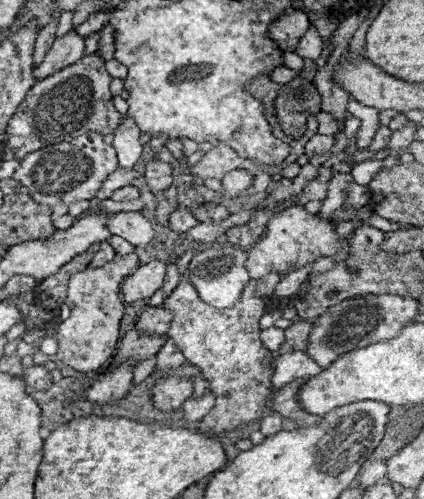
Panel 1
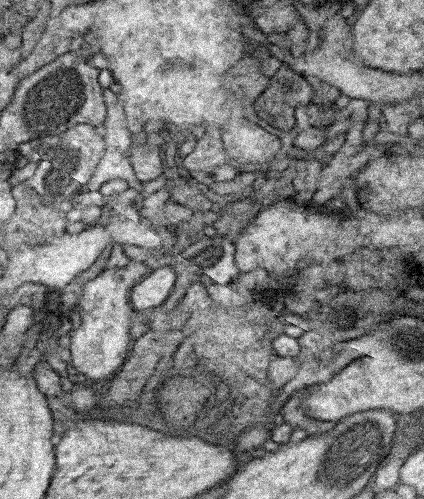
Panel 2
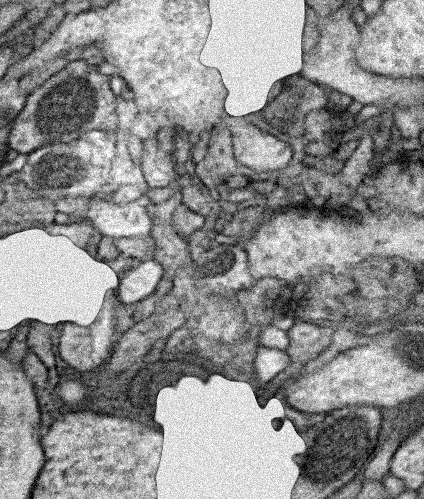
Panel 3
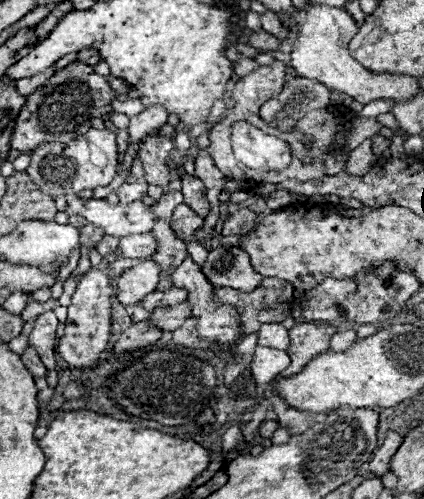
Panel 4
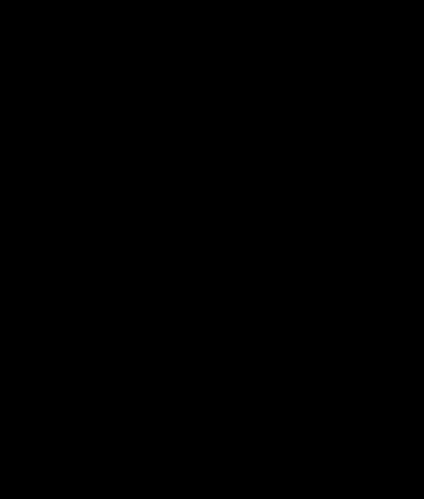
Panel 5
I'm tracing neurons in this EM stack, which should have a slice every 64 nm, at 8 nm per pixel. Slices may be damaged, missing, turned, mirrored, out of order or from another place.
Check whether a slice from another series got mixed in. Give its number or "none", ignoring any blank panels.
none

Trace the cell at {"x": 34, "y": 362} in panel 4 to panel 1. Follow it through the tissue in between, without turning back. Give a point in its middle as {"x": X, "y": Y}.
{"x": 37, "y": 376}

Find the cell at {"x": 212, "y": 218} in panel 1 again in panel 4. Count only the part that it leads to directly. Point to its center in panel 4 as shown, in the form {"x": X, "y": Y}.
{"x": 195, "y": 194}

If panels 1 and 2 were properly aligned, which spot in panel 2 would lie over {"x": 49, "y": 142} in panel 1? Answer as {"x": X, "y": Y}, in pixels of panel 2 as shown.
{"x": 37, "y": 135}

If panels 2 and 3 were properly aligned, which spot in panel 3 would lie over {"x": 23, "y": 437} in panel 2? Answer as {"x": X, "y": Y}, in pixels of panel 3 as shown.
{"x": 11, "y": 430}

